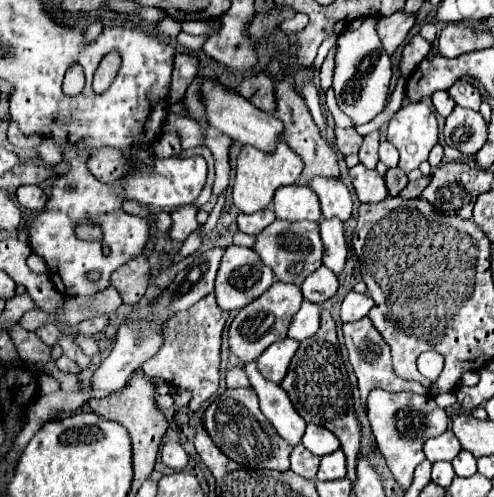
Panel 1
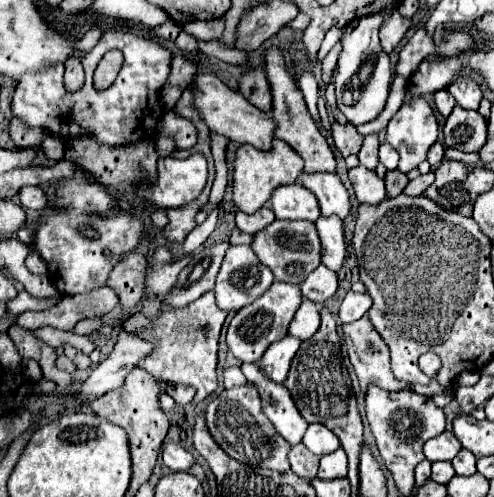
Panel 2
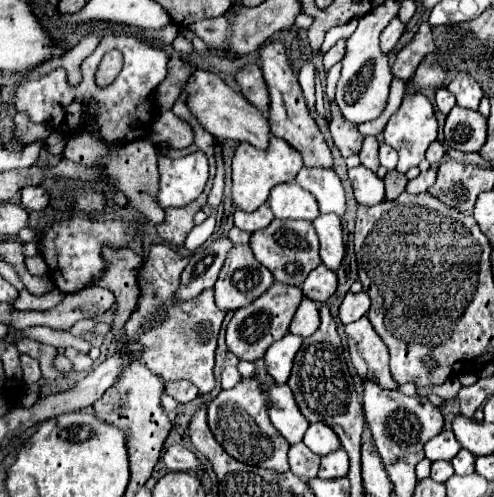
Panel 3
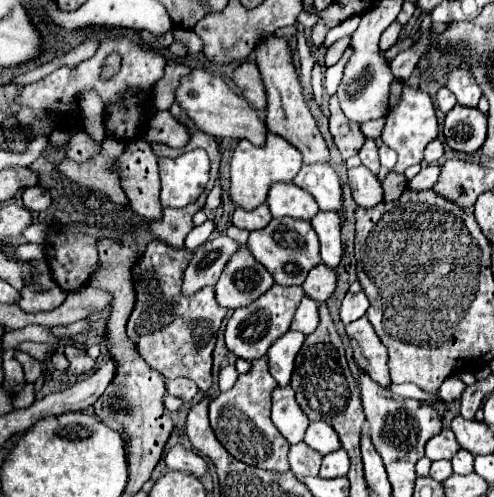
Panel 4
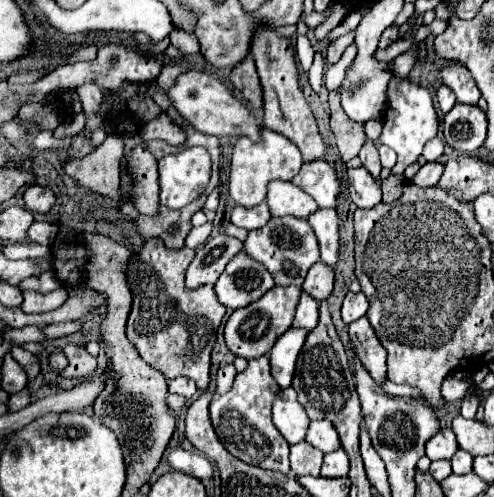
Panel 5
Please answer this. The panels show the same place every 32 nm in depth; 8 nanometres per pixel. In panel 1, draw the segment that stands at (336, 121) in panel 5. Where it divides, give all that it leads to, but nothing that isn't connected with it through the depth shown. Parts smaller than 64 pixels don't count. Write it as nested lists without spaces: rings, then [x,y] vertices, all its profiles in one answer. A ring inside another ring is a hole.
[[[334,128],[336,134],[336,148],[348,156],[348,154],[358,154],[362,145],[362,136],[354,128]]]

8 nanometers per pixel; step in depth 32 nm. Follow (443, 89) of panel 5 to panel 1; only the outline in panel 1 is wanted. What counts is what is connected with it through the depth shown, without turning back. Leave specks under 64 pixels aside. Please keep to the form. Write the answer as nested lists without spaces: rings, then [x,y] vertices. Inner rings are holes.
[[[434,92],[432,94],[432,104],[434,104],[434,108],[436,108],[436,112],[440,114],[440,116],[448,116],[450,112],[452,112],[452,108],[456,106],[454,104],[454,100],[452,100],[452,96],[448,96],[448,92]]]

